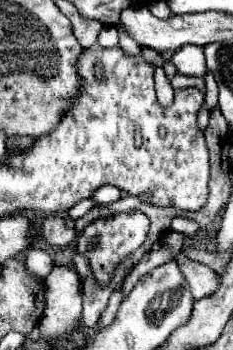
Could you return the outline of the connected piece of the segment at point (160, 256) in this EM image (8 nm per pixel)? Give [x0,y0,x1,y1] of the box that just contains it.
[122,247,172,295]

